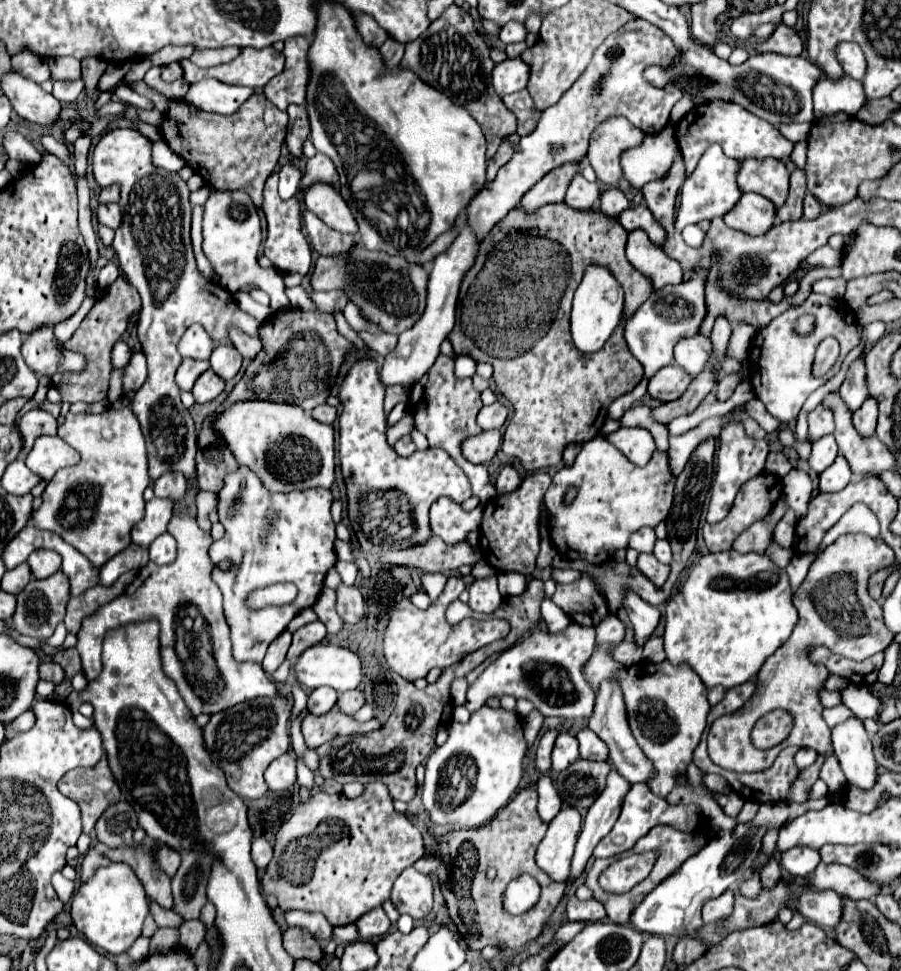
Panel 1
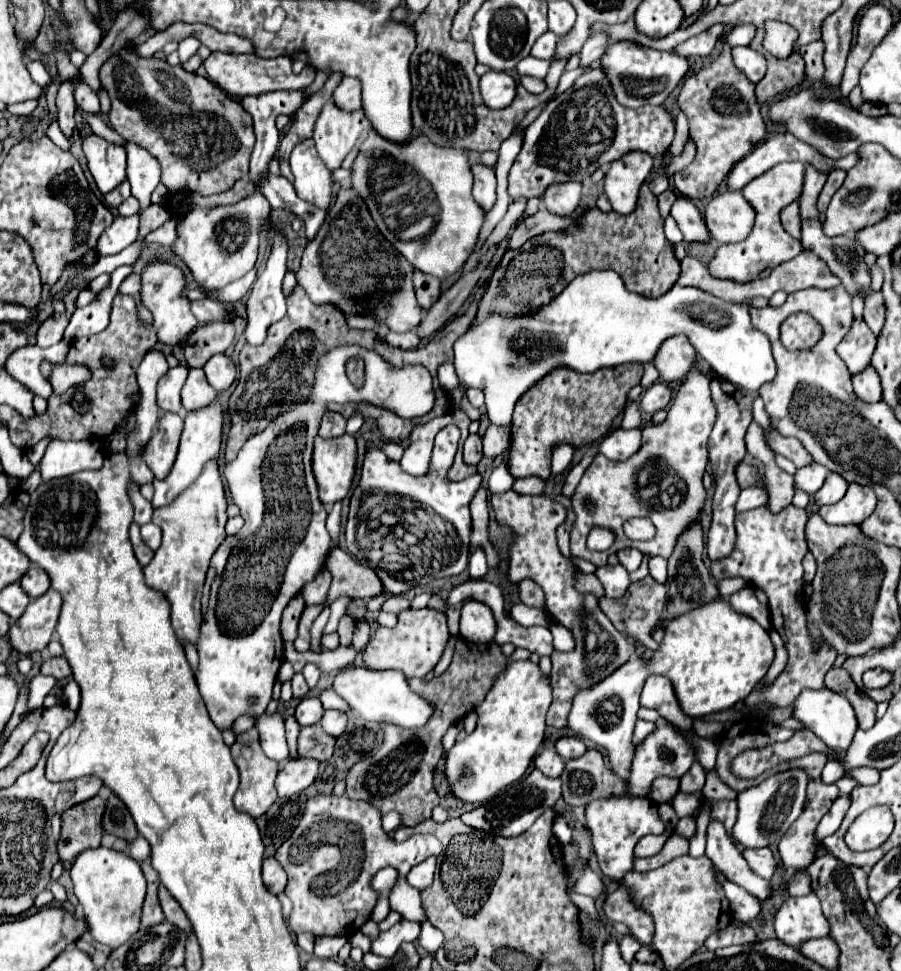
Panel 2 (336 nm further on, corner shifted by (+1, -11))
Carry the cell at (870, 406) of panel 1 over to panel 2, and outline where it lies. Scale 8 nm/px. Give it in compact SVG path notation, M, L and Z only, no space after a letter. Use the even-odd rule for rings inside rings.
M868 366L864 372L856 374L852 378L852 384L854 384L854 394L862 402L878 402L878 400L882 400L880 378L876 376L876 370L872 366Z

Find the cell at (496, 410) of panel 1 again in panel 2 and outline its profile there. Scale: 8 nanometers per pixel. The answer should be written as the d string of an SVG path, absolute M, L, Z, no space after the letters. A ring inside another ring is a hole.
M470 434L466 438L464 460L466 460L466 464L478 464L482 460L482 438L478 434Z

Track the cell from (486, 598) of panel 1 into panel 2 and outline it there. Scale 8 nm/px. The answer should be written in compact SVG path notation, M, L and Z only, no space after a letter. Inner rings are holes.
M466 600L462 606L460 636L464 636L464 640L472 640L474 644L484 644L494 638L494 632L496 620L492 610L478 600Z

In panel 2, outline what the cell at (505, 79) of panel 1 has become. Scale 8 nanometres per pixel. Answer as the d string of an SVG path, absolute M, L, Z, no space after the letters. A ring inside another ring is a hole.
M490 70L480 80L480 92L482 92L482 100L488 108L500 110L504 106L510 106L510 102L514 100L516 82L506 72Z

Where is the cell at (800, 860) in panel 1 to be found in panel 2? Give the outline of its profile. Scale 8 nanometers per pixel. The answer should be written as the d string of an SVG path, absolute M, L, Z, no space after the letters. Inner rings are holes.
M758 848L758 850L748 850L748 852L742 852L744 858L748 860L748 866L758 874L762 876L764 880L772 880L772 876L776 874L778 870L778 862L774 860L774 854L770 848Z

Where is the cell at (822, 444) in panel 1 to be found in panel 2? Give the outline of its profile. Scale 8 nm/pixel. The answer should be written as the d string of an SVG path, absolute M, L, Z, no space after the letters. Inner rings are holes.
M810 462L808 466L796 470L794 474L794 482L796 482L796 488L798 490L804 490L808 494L814 494L820 490L820 486L824 484L828 476L828 470L816 462Z

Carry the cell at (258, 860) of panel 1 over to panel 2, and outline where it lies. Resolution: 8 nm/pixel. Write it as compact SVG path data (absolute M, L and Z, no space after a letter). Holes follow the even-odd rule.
M266 858L262 864L262 880L272 894L280 894L286 884L286 872L274 858Z

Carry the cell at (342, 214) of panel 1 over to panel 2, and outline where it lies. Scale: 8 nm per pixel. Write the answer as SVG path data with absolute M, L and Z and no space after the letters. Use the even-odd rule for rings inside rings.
M304 140L292 150L290 168L298 198L314 204L316 208L328 210L332 204L332 178L312 140Z

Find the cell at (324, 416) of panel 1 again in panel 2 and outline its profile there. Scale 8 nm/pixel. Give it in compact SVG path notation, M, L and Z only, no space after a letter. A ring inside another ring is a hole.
M326 412L320 422L318 434L322 438L336 438L336 436L342 436L344 432L346 432L346 418L338 412Z

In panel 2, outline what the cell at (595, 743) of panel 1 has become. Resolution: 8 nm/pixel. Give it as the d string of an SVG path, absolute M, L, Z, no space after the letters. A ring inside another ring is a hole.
M562 736L562 738L556 742L556 752L558 752L564 760L580 758L586 750L588 750L588 746L586 746L578 736Z

